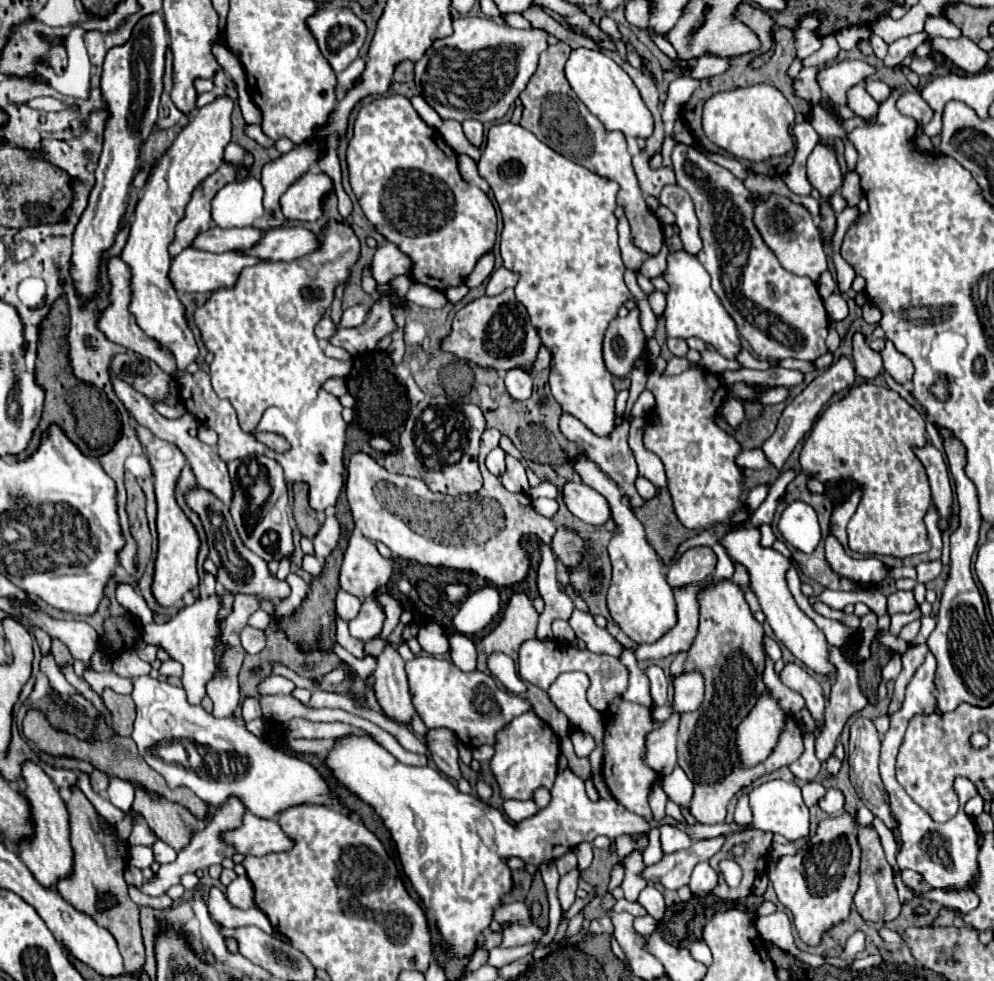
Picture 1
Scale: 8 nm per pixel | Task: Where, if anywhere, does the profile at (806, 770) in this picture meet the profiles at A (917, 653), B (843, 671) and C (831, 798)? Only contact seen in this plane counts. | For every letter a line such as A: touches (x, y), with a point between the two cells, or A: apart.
A: apart
B: touches (814, 750)
C: apart

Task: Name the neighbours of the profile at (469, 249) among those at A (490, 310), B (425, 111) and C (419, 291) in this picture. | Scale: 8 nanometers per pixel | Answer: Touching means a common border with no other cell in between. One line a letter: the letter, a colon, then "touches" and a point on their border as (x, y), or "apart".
A: apart
B: touches (421, 117)
C: touches (428, 286)

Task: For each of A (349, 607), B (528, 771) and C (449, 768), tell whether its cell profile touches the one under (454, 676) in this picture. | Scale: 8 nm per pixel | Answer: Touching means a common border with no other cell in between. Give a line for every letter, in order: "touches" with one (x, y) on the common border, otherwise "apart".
A: apart
B: touches (509, 723)
C: touches (446, 728)

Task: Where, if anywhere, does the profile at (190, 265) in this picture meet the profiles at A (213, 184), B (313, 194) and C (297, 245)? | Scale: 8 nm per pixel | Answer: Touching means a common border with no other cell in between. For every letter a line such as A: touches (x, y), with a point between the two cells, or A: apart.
A: touches (182, 251)
B: apart
C: touches (253, 255)

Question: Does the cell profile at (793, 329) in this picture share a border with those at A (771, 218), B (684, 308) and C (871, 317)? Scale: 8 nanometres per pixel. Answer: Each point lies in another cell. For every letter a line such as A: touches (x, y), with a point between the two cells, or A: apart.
A: touches (773, 251)
B: touches (717, 296)
C: apart

